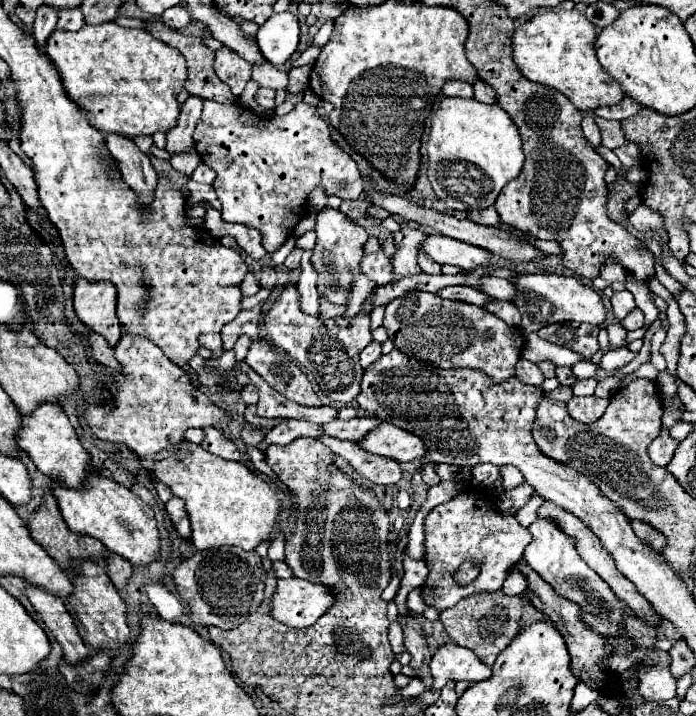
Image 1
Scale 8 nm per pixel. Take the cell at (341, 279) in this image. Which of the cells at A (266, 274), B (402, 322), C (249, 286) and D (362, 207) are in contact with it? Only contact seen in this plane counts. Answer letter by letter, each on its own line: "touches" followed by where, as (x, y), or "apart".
A: apart
B: apart
C: apart
D: touches (346, 213)

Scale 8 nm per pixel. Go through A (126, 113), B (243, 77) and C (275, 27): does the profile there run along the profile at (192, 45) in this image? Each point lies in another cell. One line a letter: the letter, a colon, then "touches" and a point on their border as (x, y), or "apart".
A: touches (176, 51)
B: touches (221, 79)
C: apart

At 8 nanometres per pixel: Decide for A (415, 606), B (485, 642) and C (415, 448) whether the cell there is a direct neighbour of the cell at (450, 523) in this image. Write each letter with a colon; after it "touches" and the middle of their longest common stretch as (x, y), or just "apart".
A: touches (423, 597)
B: touches (468, 596)
C: apart

